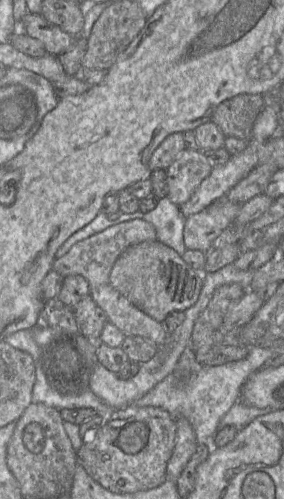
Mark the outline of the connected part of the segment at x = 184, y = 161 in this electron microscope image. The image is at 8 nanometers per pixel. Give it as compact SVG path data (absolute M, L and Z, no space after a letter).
M186 148L166 169L167 197L178 206L184 204L211 170L212 165L201 150Z

